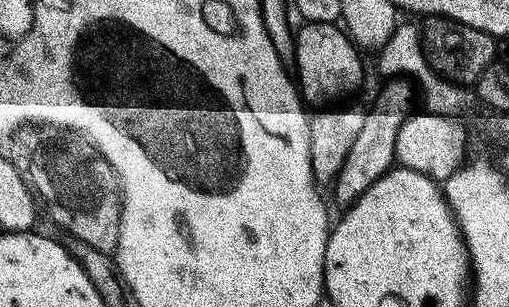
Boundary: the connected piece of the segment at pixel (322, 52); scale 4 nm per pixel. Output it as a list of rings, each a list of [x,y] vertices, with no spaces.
[[[305,22],[302,29],[295,34],[295,58],[294,63],[298,65],[298,85],[301,96],[305,102],[316,103],[342,97],[354,92],[360,85],[362,77],[362,61],[358,55],[359,50],[355,47],[353,40],[337,25],[324,23]]]

